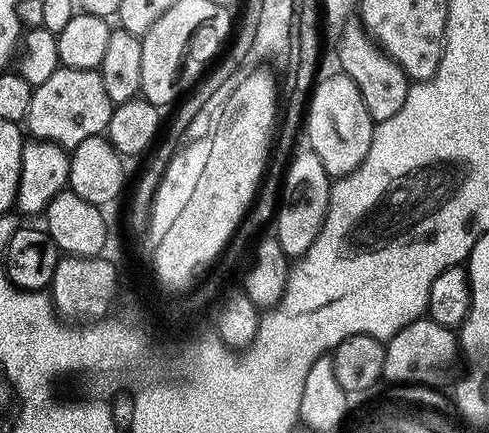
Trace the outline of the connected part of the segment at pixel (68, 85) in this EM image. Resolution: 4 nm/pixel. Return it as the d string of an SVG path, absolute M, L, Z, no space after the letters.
M62 66L52 72L44 84L33 87L24 119L24 130L31 139L73 148L88 138L105 135L114 108L115 103L108 100L104 82L97 70L73 70Z

